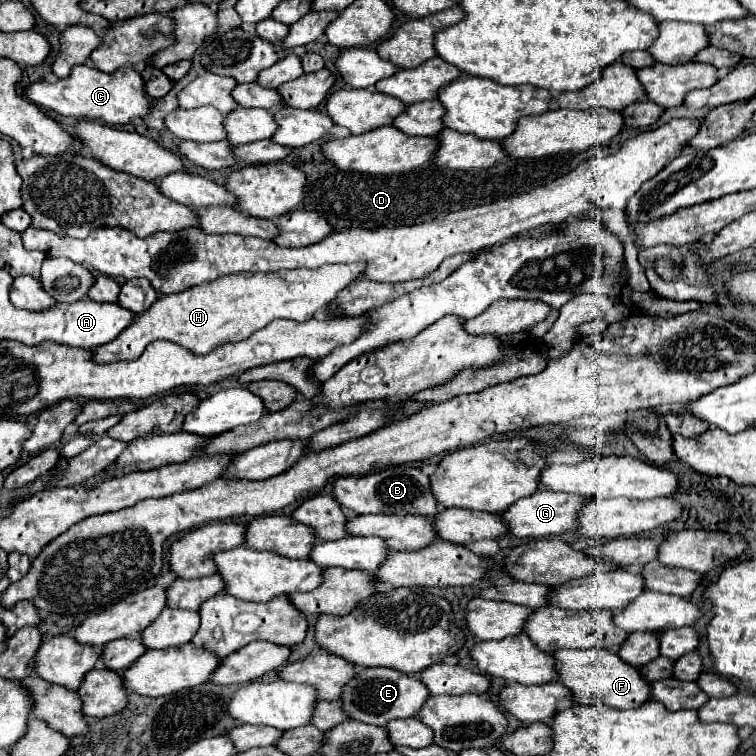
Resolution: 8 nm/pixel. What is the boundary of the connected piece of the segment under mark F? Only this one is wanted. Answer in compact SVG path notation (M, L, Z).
M607 648L589 650L557 650L559 682L573 692L573 700L579 704L605 704L609 708L639 708L651 700L651 684L639 674L639 668L627 666L617 652Z

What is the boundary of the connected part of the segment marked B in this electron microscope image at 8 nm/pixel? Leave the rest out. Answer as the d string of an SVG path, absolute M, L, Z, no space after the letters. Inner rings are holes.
M389 466L367 476L343 476L335 480L337 502L353 514L437 514L437 500L429 486L429 476L413 466Z

